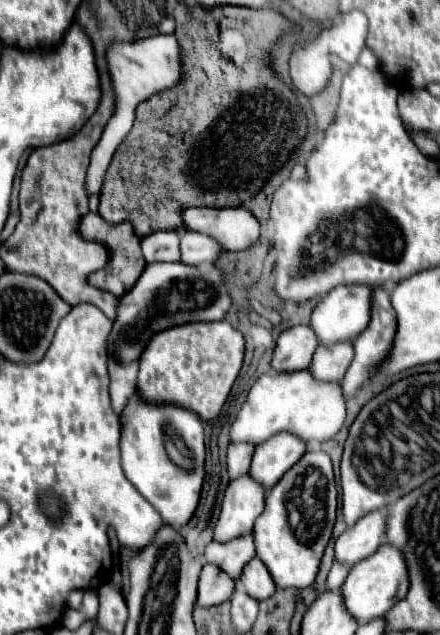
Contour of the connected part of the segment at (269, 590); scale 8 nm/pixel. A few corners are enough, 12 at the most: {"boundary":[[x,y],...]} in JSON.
{"boundary":[[254,557],[242,571],[244,591],[270,599],[276,587],[266,565]]}

